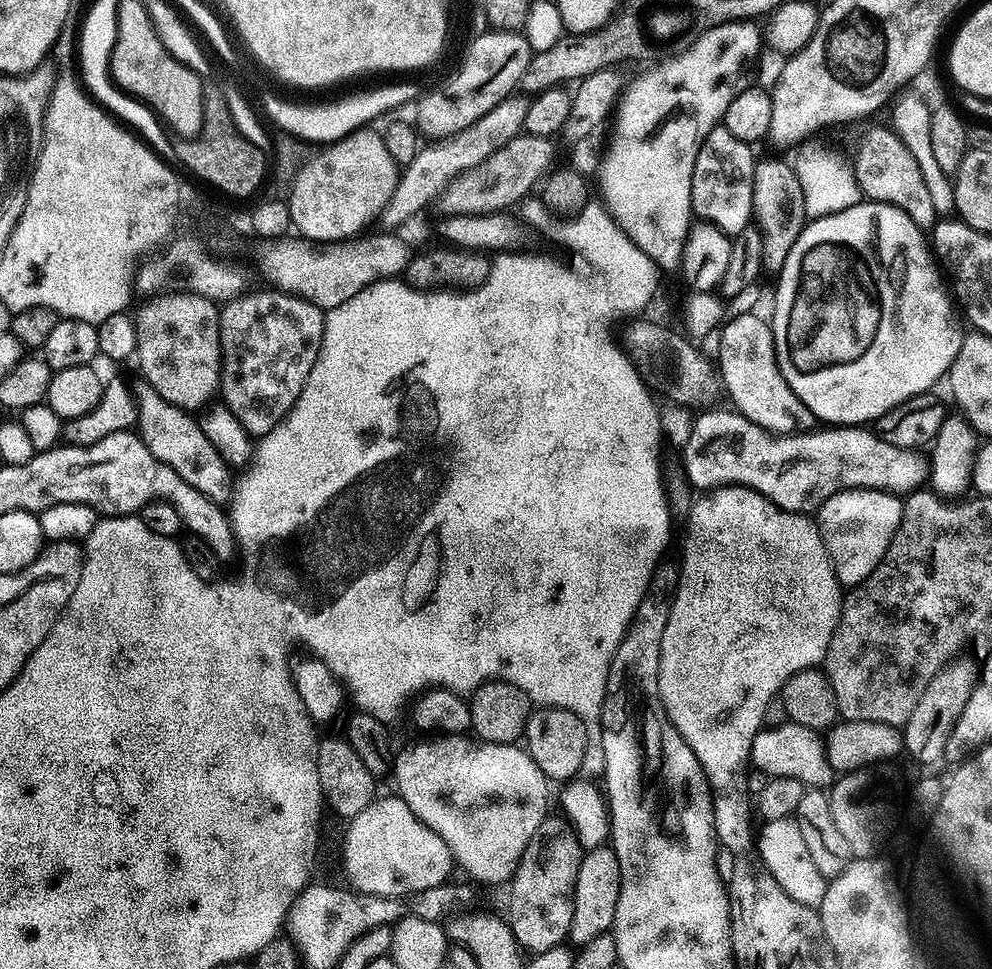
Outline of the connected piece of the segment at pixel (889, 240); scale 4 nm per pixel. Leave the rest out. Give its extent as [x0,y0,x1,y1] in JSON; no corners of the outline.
[770,199,966,426]

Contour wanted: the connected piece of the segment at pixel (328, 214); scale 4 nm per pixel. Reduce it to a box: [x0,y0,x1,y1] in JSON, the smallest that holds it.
[286,126,398,242]

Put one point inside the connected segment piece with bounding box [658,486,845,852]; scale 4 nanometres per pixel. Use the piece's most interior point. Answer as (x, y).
(758, 601)

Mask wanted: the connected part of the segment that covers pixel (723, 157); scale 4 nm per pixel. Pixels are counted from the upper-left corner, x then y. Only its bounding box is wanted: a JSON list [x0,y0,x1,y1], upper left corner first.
[692,126,758,238]

